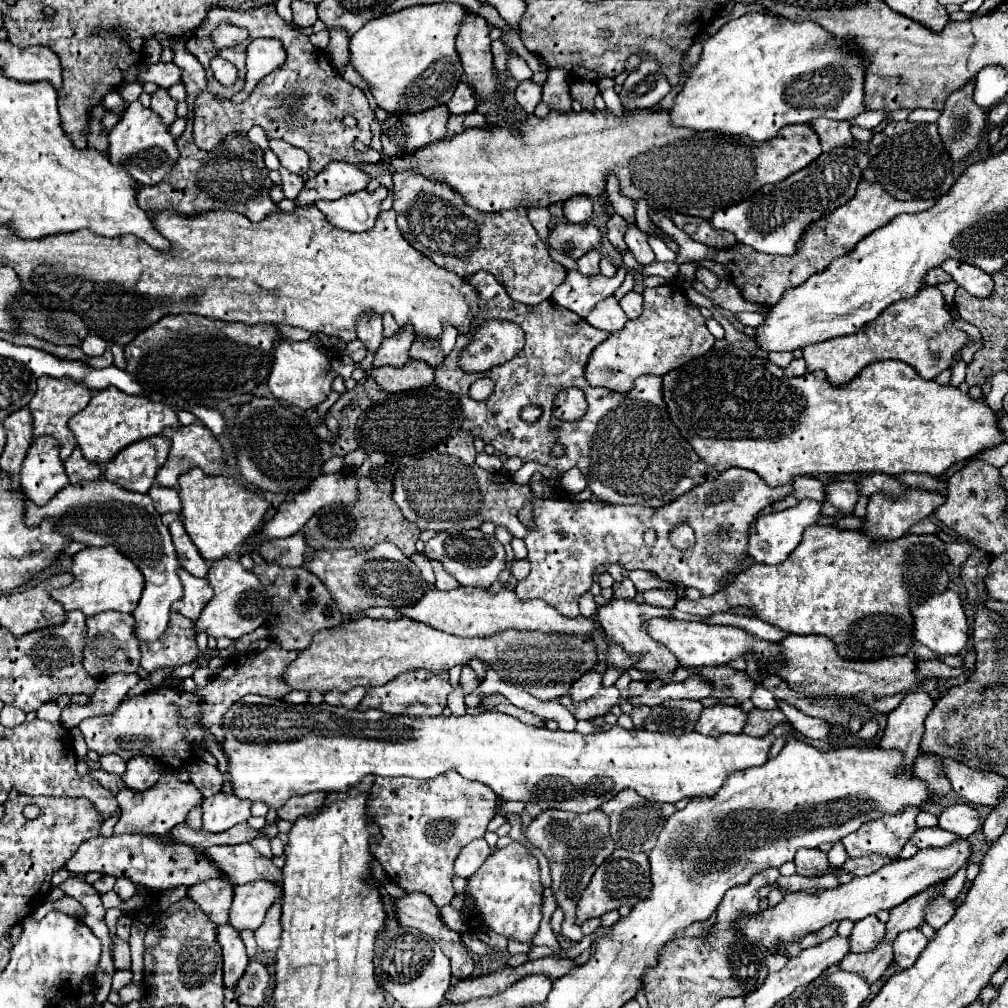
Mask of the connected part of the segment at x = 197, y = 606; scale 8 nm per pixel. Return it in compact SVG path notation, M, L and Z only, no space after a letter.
M180 570L180 580L184 584L184 598L174 602L172 610L194 620L196 616L200 616L204 606L212 600L214 590L208 584L208 580L198 580L196 576L188 574L186 570Z

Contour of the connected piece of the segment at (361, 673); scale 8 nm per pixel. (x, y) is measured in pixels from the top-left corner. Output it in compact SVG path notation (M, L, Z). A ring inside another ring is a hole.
M410 618L398 620L346 620L332 630L314 634L312 644L286 668L284 680L294 690L350 690L354 686L384 686L408 670L430 670L442 674L472 658L490 664L502 682L524 688L538 700L556 700L568 694L570 684L598 666L596 644L588 638L568 638L568 634L536 634L528 630L506 630L492 638L460 638L444 634L428 624Z

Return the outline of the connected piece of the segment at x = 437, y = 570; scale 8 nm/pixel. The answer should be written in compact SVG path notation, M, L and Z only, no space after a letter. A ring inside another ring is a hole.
M432 562L432 568L434 568L434 574L436 574L436 588L438 590L452 590L458 586L458 582L440 566L440 562Z

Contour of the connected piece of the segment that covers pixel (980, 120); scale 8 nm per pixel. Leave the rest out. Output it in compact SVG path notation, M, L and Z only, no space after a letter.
M974 78L946 98L942 116L938 118L938 132L954 162L962 160L978 146L986 126L986 114L972 100L972 90Z

